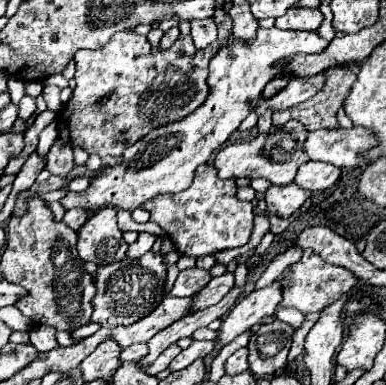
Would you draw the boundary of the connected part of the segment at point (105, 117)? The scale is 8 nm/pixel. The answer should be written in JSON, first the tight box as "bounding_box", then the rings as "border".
{"bounding_box":[59,17,233,165],"border":[[[229,17],[217,23],[219,37],[207,49],[197,49],[193,45],[191,35],[179,35],[179,39],[169,49],[159,49],[159,53],[153,55],[147,37],[137,35],[133,31],[123,31],[123,33],[115,33],[111,41],[103,45],[101,49],[77,51],[75,53],[77,87],[73,89],[73,97],[67,101],[63,109],[63,111],[73,111],[73,113],[67,117],[67,121],[61,121],[59,137],[71,147],[83,147],[87,153],[97,153],[103,159],[103,165],[119,163],[119,159],[123,159],[123,149],[137,143],[143,135],[147,135],[155,127],[187,117],[207,99],[209,61],[221,47],[227,45],[227,39],[231,37],[231,27],[233,23]]]}

